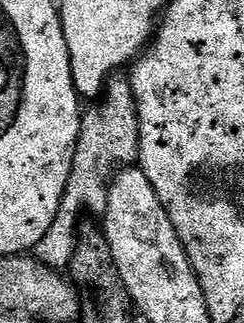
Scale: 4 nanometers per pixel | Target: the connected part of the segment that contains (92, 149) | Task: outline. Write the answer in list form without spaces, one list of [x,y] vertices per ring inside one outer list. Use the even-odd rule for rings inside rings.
[[[113,77],[105,87],[105,101],[82,112],[78,143],[74,149],[70,177],[66,183],[65,199],[77,209],[87,209],[101,215],[107,209],[109,169],[132,166],[139,155],[139,125],[135,94],[130,80]]]

